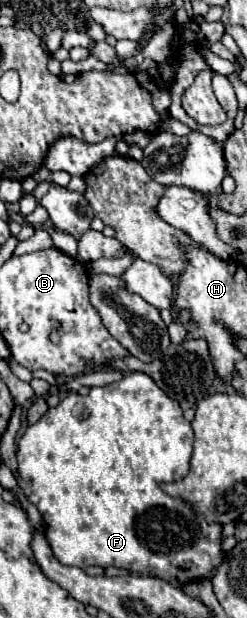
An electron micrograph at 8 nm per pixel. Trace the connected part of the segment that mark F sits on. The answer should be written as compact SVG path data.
M127 373L119 383L109 383L109 385L103 385L103 387L91 387L91 391L87 395L69 393L57 407L49 409L37 423L33 423L33 425L29 425L25 429L25 433L21 435L21 439L17 443L17 463L19 463L17 485L21 487L23 495L43 515L47 541L49 541L49 545L53 549L53 555L63 565L75 565L79 569L85 569L89 565L117 567L117 569L127 569L127 571L137 573L137 575L153 575L153 577L165 579L169 583L183 585L183 583L189 583L191 581L193 569L195 569L195 581L211 579L215 575L215 571L219 569L219 565L223 563L223 557L225 557L225 551L221 547L221 543L223 543L223 535L221 535L223 525L219 525L219 523L207 523L207 519L203 515L195 513L191 505L187 505L181 499L175 499L175 497L167 495L161 489L161 483L183 479L189 473L191 453L193 453L193 429L191 429L191 423L183 417L183 411L181 411L179 403L173 401L173 399L169 399L153 383L153 379L149 375L145 375L145 373Z

